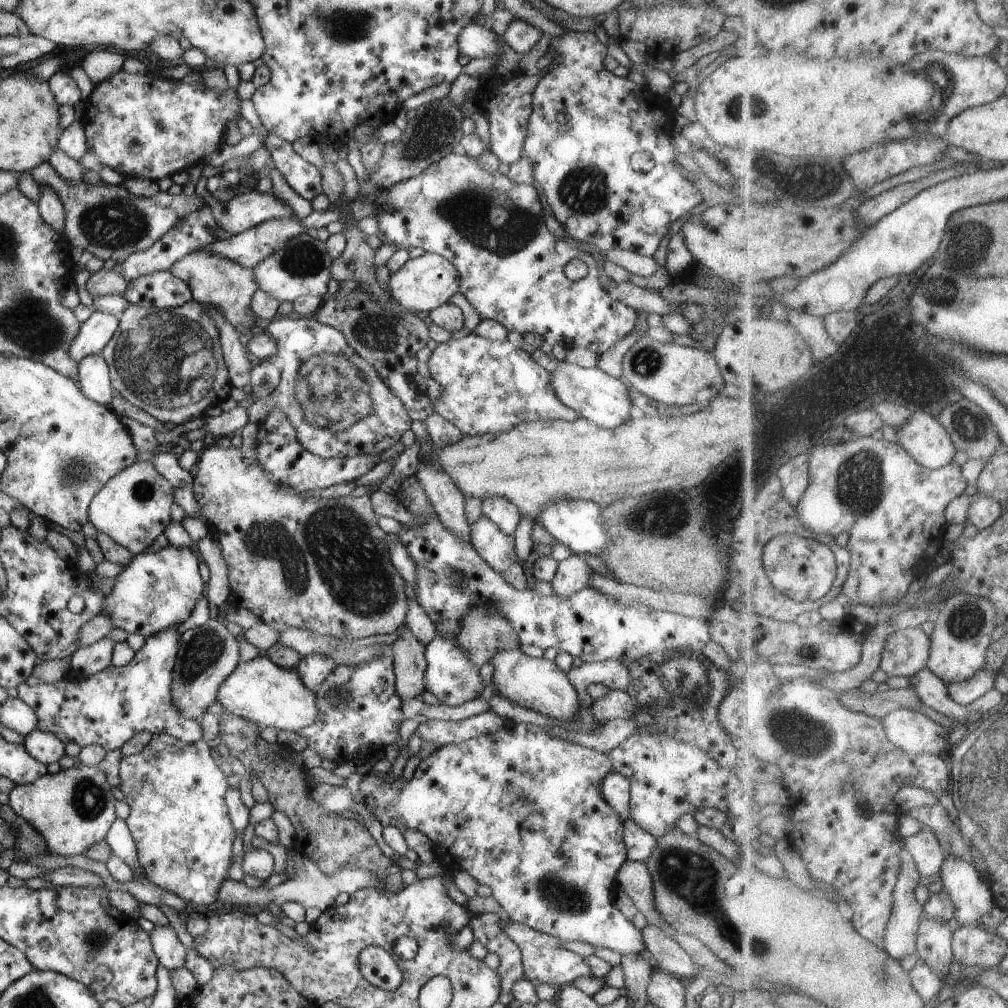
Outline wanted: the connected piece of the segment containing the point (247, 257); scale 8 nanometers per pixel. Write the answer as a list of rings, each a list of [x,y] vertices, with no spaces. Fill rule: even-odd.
[[[296,215],[273,219],[234,235],[229,240],[218,240],[200,248],[200,251],[215,255],[230,261],[235,261],[243,268],[254,269],[265,257],[276,252],[282,244],[294,236],[308,232],[302,227]]]

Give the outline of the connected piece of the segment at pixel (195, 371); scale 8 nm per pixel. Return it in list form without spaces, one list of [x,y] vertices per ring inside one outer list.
[[[191,301],[183,306],[172,308],[169,310],[158,309],[155,307],[140,307],[136,304],[130,304],[125,312],[122,312],[119,318],[119,330],[112,336],[108,345],[103,349],[101,356],[109,367],[109,376],[111,379],[111,386],[117,395],[124,397],[134,407],[140,408],[144,412],[150,414],[158,419],[163,424],[170,422],[170,424],[181,425],[186,423],[190,418],[197,418],[197,416],[205,416],[206,409],[210,406],[220,406],[225,398],[231,396],[231,381],[229,373],[227,372],[226,364],[223,360],[221,352],[221,345],[219,342],[219,333],[216,326],[213,324],[209,313],[203,308],[202,304]]]

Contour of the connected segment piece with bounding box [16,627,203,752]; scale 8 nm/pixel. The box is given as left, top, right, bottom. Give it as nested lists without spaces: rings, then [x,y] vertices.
[[[177,627],[150,636],[135,658],[124,667],[113,665],[94,676],[78,680],[63,677],[58,682],[44,682],[30,676],[16,690],[37,717],[36,729],[51,733],[64,745],[100,746],[104,751],[122,749],[135,734],[148,731],[152,735],[165,733],[187,744],[197,744],[203,736],[201,725],[184,717],[174,705],[171,693],[181,635]]]

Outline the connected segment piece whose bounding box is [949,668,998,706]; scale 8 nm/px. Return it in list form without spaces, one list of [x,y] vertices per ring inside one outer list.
[[[987,668],[971,680],[962,683],[950,683],[950,695],[962,705],[972,706],[976,700],[983,698],[996,686],[998,673],[992,673]]]

